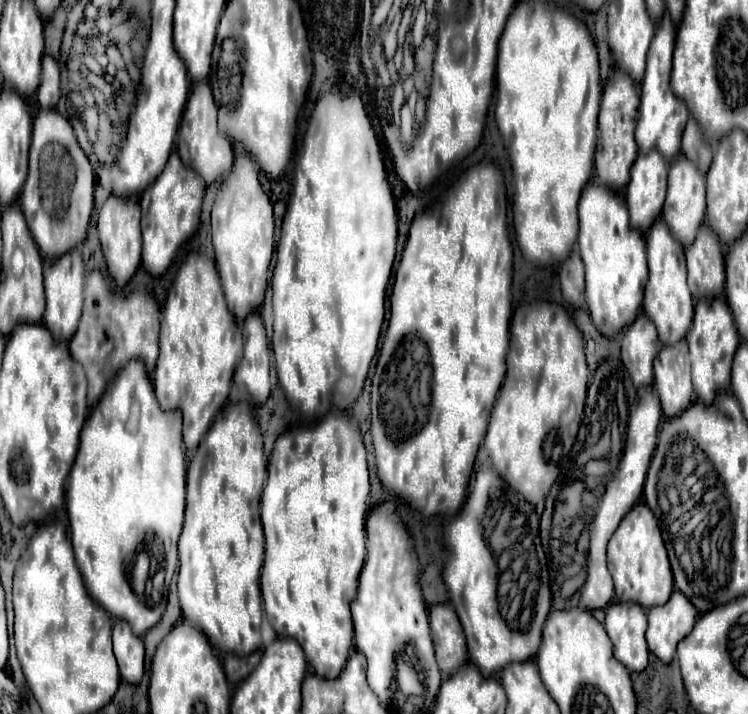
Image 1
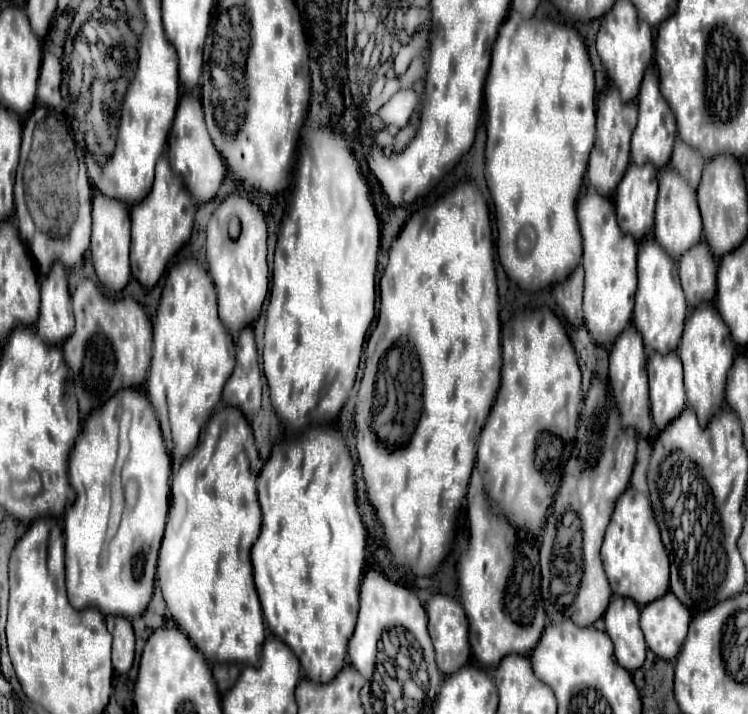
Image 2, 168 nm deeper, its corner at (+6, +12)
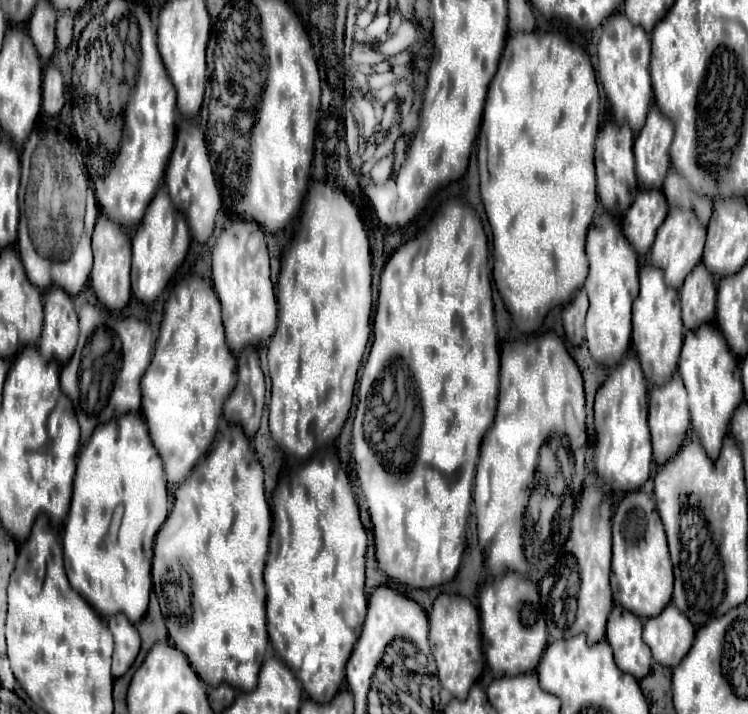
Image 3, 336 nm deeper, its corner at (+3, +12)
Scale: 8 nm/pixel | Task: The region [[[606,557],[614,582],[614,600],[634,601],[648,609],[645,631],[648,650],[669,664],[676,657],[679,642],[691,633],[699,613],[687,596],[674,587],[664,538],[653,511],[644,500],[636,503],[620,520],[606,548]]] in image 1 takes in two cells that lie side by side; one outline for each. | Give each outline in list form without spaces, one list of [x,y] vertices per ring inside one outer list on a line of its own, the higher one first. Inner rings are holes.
[[[644,500],[620,520],[606,548],[606,557],[614,582],[614,600],[634,601],[645,609],[668,602],[674,589],[671,564],[657,519]]]
[[[674,587],[666,604],[648,609],[645,638],[648,650],[661,662],[669,664],[676,657],[679,642],[691,633],[698,620],[695,605]]]

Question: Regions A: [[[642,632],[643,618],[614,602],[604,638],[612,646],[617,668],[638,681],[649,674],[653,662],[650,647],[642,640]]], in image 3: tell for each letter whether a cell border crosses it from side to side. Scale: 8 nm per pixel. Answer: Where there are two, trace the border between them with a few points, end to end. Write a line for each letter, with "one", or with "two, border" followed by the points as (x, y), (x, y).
A: one

